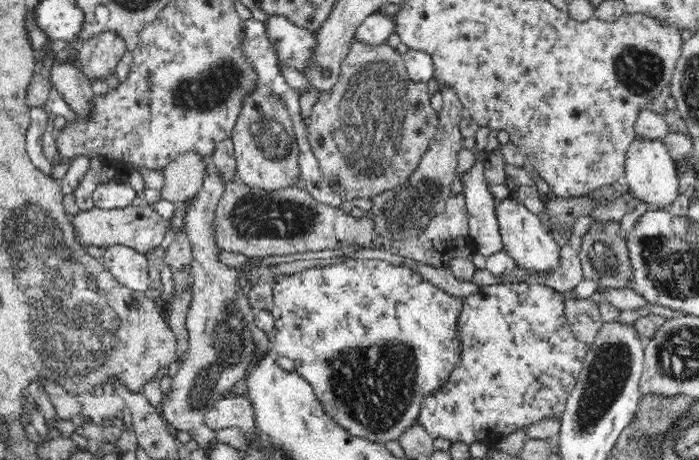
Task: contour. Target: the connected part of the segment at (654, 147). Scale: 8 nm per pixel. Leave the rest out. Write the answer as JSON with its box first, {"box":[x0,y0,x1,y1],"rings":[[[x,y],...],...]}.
{"box":[623,138,680,210],"rings":[[[638,138],[628,147],[625,155],[625,178],[623,183],[629,198],[636,198],[640,203],[648,204],[650,206],[649,209],[668,210],[672,202],[676,200],[678,192],[680,192],[680,183],[678,172],[676,172],[677,163],[674,163],[674,159],[670,156],[667,146],[662,139],[643,140],[643,138]]]}

